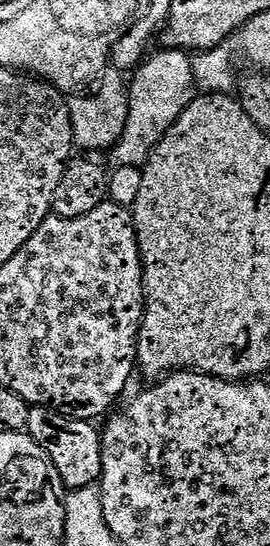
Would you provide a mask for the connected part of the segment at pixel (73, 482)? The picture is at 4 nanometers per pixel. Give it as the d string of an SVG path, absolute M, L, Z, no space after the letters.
M31 407L26 432L44 450L46 457L56 466L66 490L92 488L102 478L102 437L99 429L89 420L65 416L54 408Z

